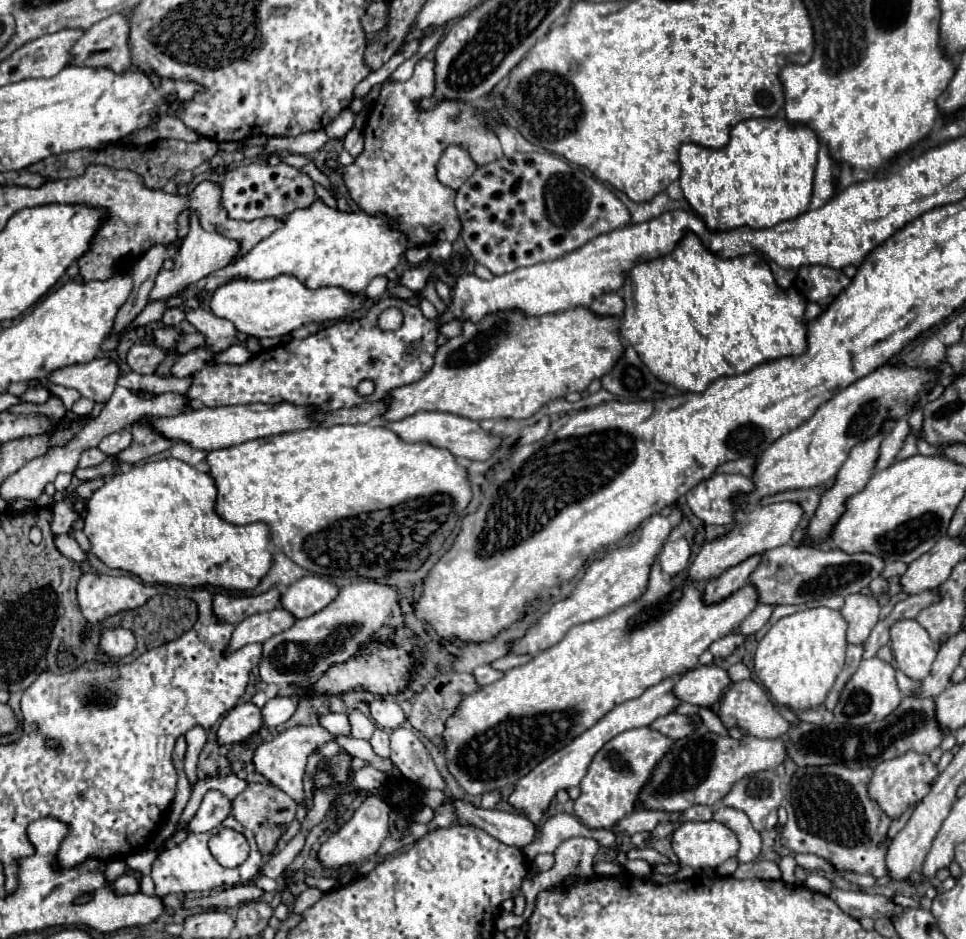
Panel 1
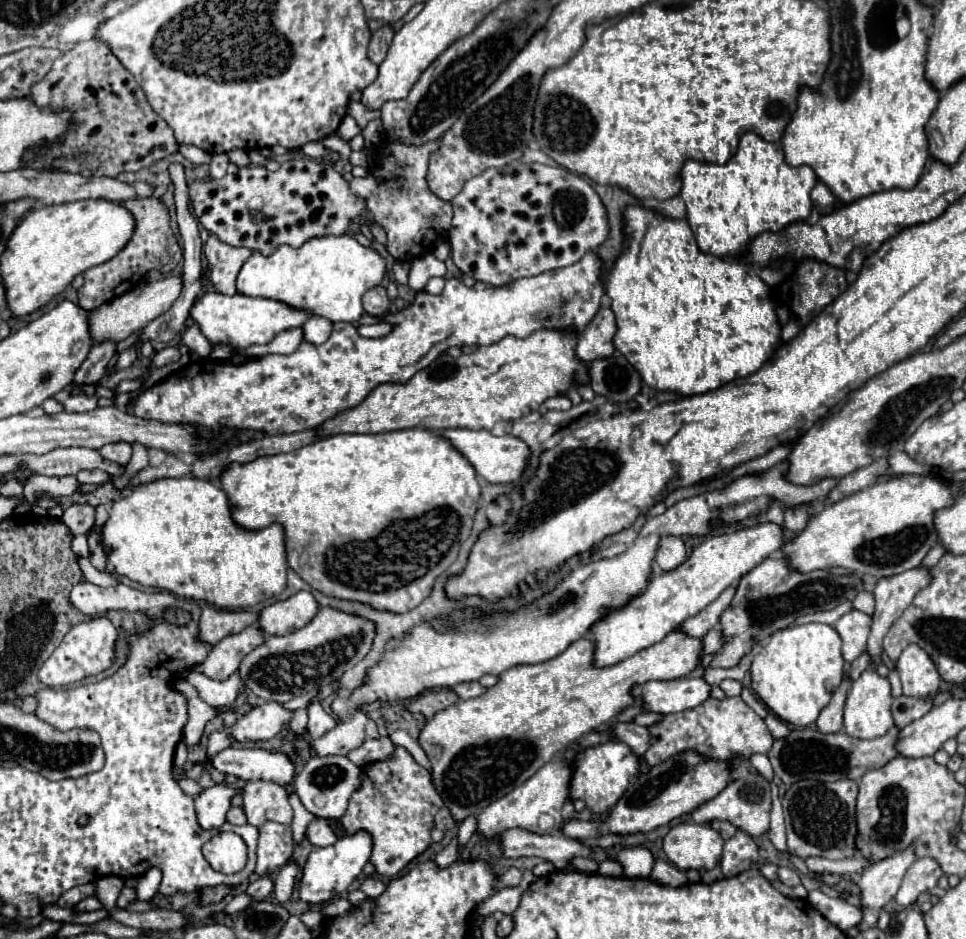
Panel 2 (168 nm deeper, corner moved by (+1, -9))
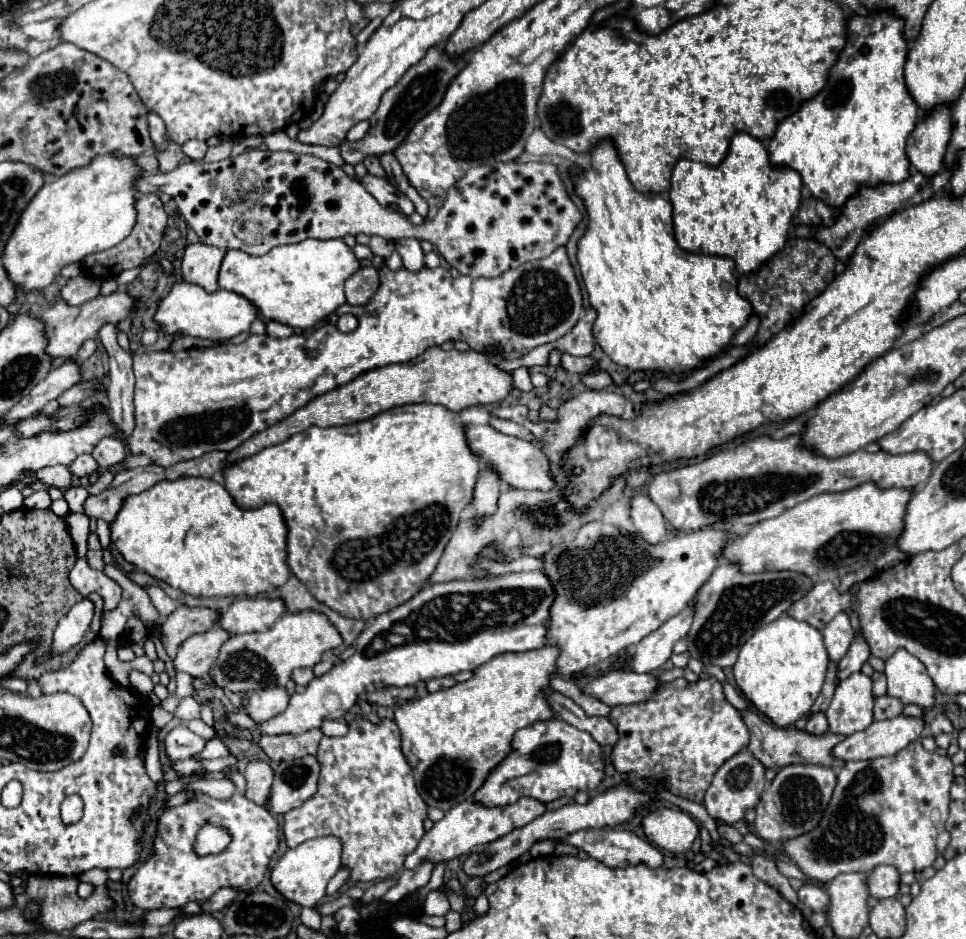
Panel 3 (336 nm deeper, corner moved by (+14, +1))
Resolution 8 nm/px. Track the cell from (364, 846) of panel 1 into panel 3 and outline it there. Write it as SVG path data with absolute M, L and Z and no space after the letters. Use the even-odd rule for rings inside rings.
M323 836L323 838L313 838L297 848L287 850L275 868L271 870L271 882L281 892L287 900L297 902L301 906L315 906L325 898L325 888L327 882L337 874L341 868L341 842L335 836Z

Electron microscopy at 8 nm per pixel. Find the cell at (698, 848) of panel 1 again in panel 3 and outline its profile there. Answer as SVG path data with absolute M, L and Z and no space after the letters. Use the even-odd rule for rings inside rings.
M657 808L643 816L641 828L649 842L669 854L687 852L699 834L699 826L689 814L673 808Z

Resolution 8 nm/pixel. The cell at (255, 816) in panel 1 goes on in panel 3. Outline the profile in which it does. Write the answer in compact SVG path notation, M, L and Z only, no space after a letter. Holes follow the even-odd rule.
M253 760L247 764L245 770L245 780L247 780L247 790L245 796L253 800L255 804L267 806L269 798L269 788L273 784L273 770L267 762L263 760Z

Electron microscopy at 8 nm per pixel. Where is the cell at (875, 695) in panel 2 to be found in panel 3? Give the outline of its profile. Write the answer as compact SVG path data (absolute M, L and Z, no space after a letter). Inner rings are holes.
M855 672L839 682L825 716L829 720L829 732L833 734L849 736L865 730L873 722L871 678Z

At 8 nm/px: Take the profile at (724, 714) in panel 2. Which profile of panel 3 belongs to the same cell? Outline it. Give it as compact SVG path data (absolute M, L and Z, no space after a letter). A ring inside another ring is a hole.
M713 676L697 682L687 682L685 678L665 682L657 686L655 694L645 702L629 706L613 706L609 712L609 720L615 724L619 732L619 740L615 742L611 752L611 762L619 772L625 774L633 772L645 780L659 780L663 782L665 790L699 804L703 802L705 790L709 788L717 768L725 760L747 748L749 744L749 730L745 728L739 710L735 710L727 702L721 690L721 682Z

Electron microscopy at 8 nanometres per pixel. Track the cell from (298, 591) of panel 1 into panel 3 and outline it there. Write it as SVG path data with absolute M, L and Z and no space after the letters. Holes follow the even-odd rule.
M237 598L227 610L217 616L217 624L229 634L263 632L285 612L283 600L269 598Z

